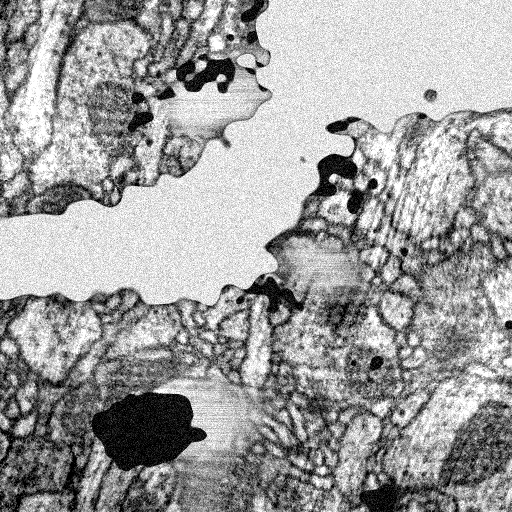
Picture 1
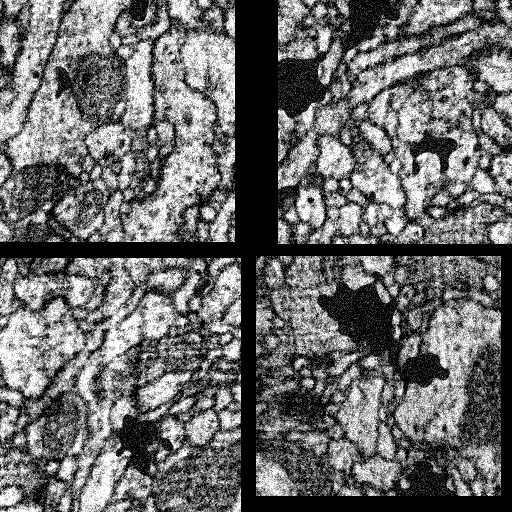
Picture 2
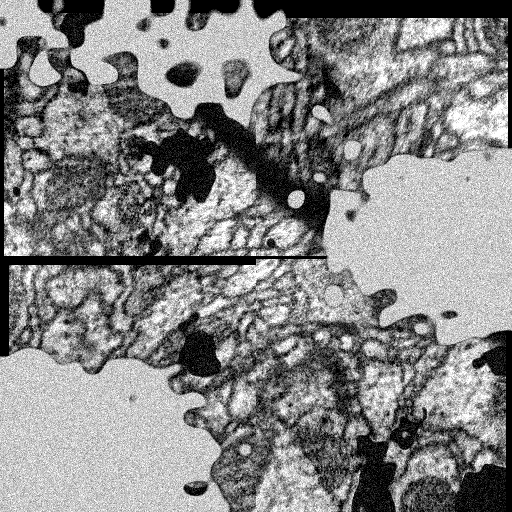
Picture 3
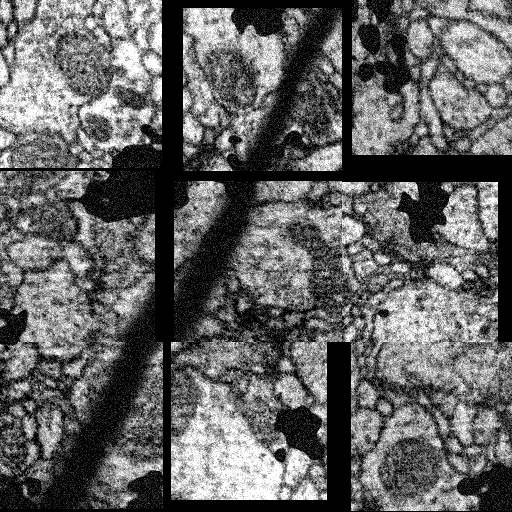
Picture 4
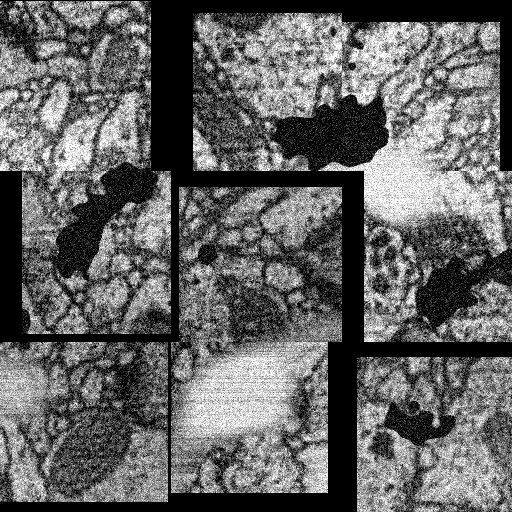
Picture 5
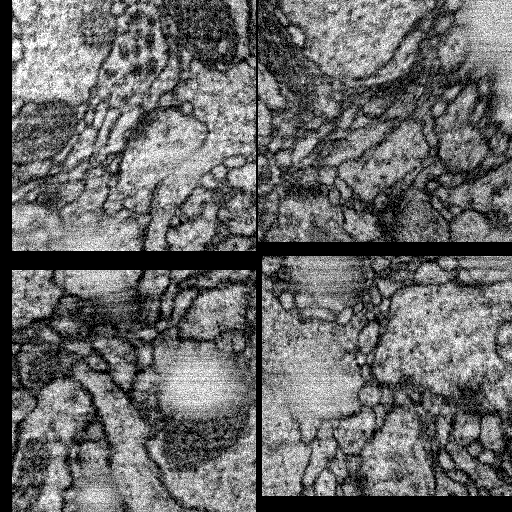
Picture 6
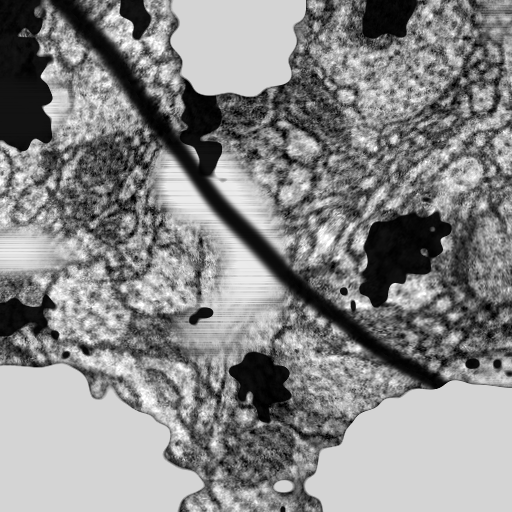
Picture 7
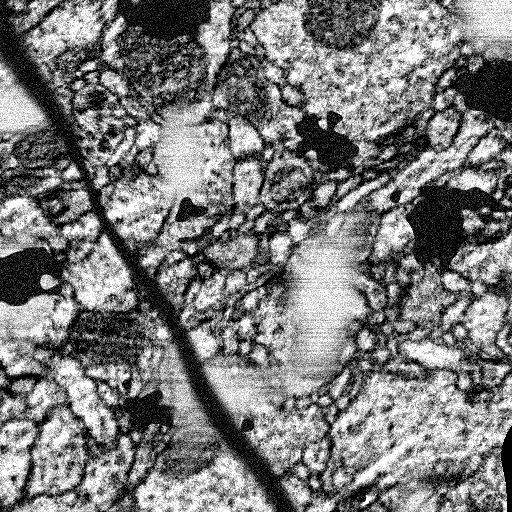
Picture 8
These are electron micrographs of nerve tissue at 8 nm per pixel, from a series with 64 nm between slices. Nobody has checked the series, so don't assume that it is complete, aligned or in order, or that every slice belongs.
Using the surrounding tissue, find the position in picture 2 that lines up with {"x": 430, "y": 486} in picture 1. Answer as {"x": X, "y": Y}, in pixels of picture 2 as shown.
{"x": 447, "y": 448}

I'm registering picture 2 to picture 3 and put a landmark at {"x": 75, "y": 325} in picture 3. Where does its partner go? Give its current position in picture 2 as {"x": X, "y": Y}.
{"x": 35, "y": 319}

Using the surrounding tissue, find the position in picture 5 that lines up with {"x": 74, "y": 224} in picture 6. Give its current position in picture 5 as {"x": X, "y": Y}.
{"x": 303, "y": 416}

